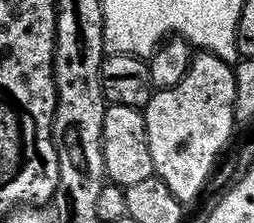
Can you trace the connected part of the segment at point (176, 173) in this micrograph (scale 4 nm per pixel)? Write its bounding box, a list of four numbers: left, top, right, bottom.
[147,52,237,202]

